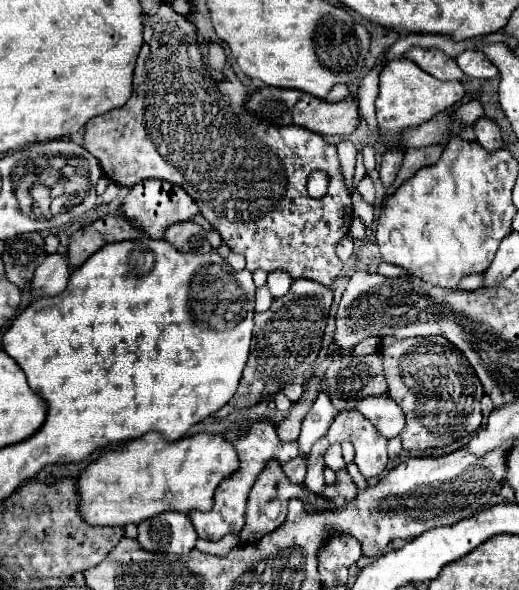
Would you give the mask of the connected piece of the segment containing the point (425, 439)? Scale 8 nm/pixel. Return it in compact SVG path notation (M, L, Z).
M442 336L404 338L400 342L386 338L380 346L380 356L388 394L406 414L406 428L400 434L404 450L442 448L478 430L484 388L466 356L454 344Z

